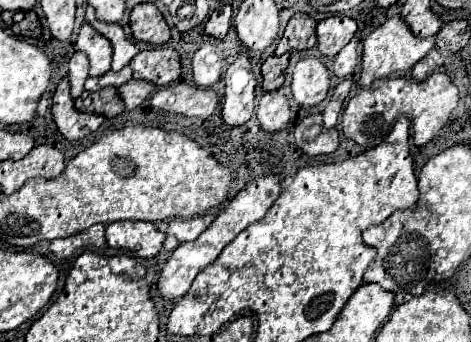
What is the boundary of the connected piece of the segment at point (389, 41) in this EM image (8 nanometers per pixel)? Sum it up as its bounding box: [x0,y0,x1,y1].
[360,16,434,88]

